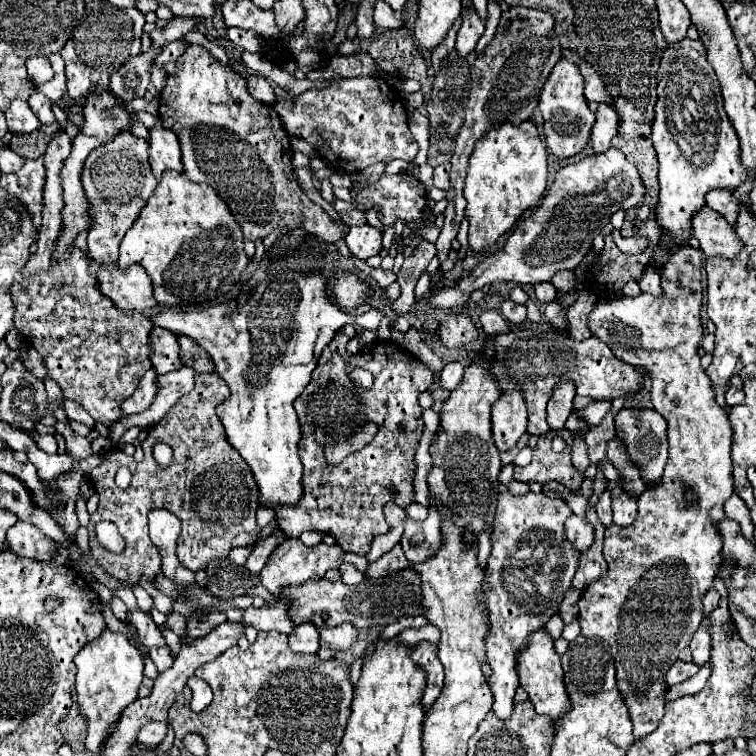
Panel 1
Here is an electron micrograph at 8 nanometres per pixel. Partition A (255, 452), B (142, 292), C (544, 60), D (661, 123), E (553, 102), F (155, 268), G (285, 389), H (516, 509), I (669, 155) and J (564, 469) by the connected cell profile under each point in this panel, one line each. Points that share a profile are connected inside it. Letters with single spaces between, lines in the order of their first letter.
A G
B
C
D I
E
F
H
J

